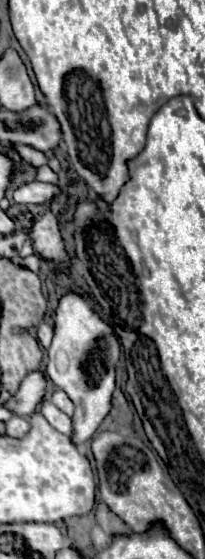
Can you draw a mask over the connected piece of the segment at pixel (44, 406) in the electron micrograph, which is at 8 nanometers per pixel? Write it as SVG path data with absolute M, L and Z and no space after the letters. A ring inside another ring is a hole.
M42 399L42 403L40 403L40 415L56 429L56 431L60 431L60 433L64 433L64 435L72 435L72 419L68 417L68 415L64 415L50 399Z

